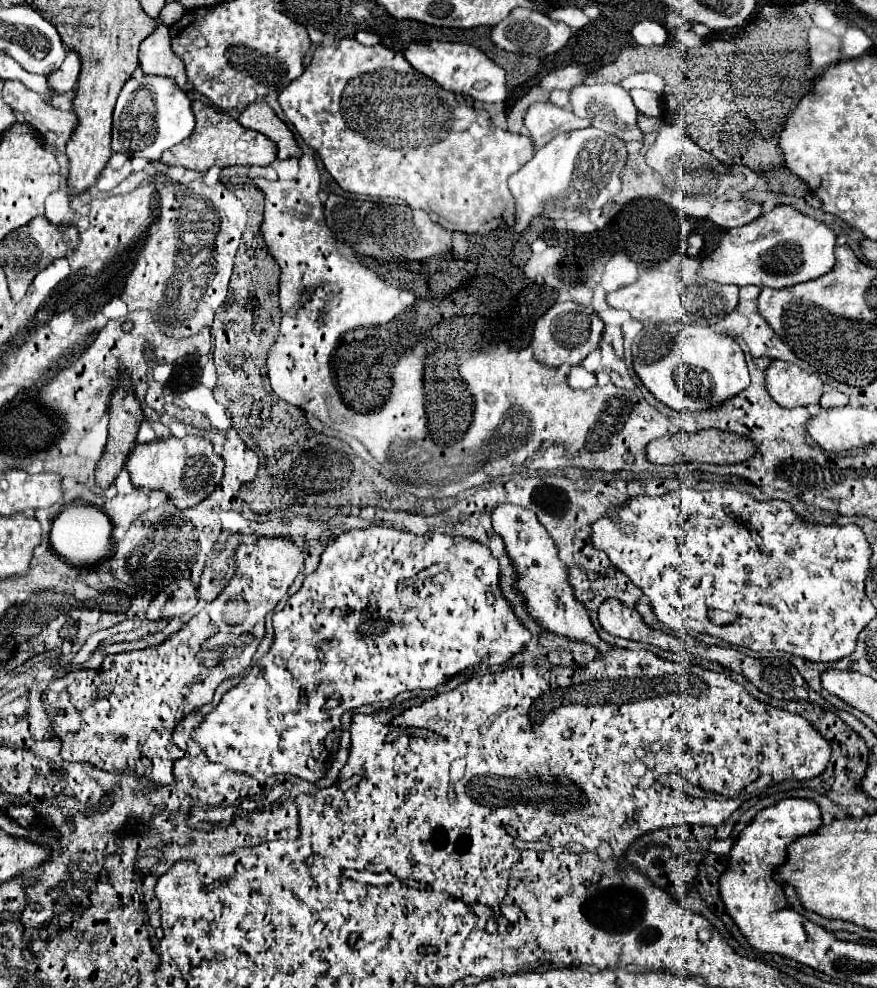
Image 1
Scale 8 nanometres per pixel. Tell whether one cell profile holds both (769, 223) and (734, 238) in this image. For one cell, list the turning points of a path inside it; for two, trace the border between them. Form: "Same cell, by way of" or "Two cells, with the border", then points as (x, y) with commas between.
Same cell, by way of (736, 240)

